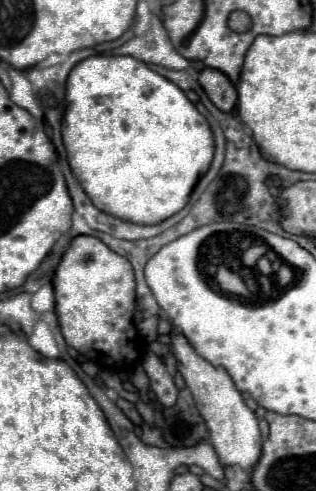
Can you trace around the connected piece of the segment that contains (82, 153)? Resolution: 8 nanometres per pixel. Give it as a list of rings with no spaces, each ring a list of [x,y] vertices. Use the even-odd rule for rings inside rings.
[[[91,56],[71,70],[65,100],[63,144],[67,160],[73,176],[99,210],[133,224],[159,224],[189,202],[197,180],[211,166],[213,132],[179,86],[133,56]]]

